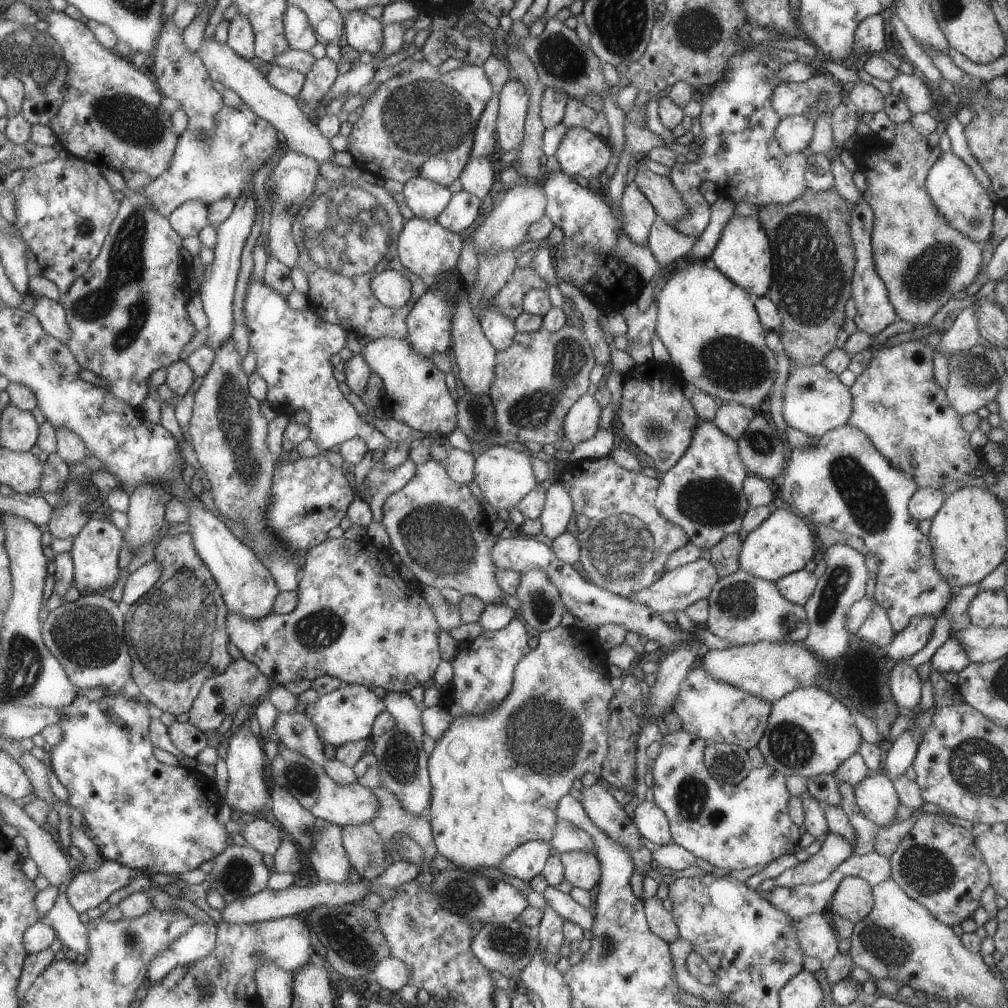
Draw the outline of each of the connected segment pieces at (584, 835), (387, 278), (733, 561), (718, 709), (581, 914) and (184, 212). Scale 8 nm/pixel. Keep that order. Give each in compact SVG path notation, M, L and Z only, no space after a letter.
M557 820L549 843L559 854L566 851L590 851L595 854L595 846L589 834L567 820Z
M394 269L372 275L371 287L384 306L400 308L410 300L410 280Z
M736 533L725 536L708 551L710 562L717 570L719 578L731 575L741 569L738 557L742 543L740 536Z
M699 663L691 667L686 680L682 681L672 709L682 720L684 730L708 744L728 743L749 751L764 736L772 707L770 701L710 676Z
M548 885L544 889L547 906L551 906L565 920L578 924L583 930L591 930L594 924L594 914L578 904L571 894L566 894L558 888Z
M191 200L175 208L167 217L172 228L181 236L198 237L200 230L209 225L208 209L202 201Z

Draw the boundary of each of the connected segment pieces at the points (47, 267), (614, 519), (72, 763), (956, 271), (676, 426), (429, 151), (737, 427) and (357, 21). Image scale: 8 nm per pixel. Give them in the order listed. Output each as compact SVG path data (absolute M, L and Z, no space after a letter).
M74 156L55 158L52 162L34 165L25 173L24 179L14 191L16 195L16 226L20 229L30 251L36 257L43 277L52 281L61 294L68 292L72 283L98 256L112 221L116 218L121 203L115 199L108 180L100 173L100 167L88 159Z
M611 454L598 460L571 461L562 469L558 480L573 502L573 513L567 530L579 542L579 561L586 570L587 578L601 589L628 597L630 593L648 588L662 578L672 552L689 543L684 530L664 518L656 508L655 500L660 478L653 479L643 473L630 472L622 468Z
M102 688L79 689L77 698L70 704L64 705L59 709L61 719L59 725L62 731L61 741L51 748L47 748L47 761L51 770L56 774L62 786L68 791L67 803L76 808L84 817L85 826L82 830L90 837L90 840L100 849L106 863L119 865L130 869L138 869L145 872L146 875L166 873L166 874L182 874L195 868L201 868L201 864L210 862L215 856L224 852L232 841L227 828L218 820L219 810L222 808L222 798L218 794L216 783L213 779L207 777L195 768L188 768L182 765L172 766L165 765L160 762L154 754L154 745L150 740L150 723L152 717L146 707L146 703L134 700L133 697L127 695L124 688L122 690Z
M906 121L896 125L895 138L886 142L874 133L859 137L859 146L854 150L858 158L858 170L868 177L868 189L863 194L873 208L873 257L877 275L884 281L888 298L895 308L898 318L924 328L944 304L956 292L966 290L981 270L982 248L950 223L936 210L925 187L928 171L941 152L937 147L930 148L926 138L914 130Z
M653 362L631 370L623 382L617 412L622 430L642 452L654 460L659 474L668 472L690 448L699 421L694 405L684 394L684 381L671 363Z
M413 60L402 72L381 83L363 104L364 112L347 136L347 152L366 175L373 174L379 180L392 178L404 184L412 177L426 177L447 187L460 178L468 164L476 125L494 93L495 88L481 66L464 64L461 68L440 74L439 68L428 61Z
M722 403L713 423L736 442L749 427L750 421L758 414L756 408L748 408L738 403Z
M362 11L349 12L344 23L344 49L352 55L370 52L376 57L383 45L383 25Z

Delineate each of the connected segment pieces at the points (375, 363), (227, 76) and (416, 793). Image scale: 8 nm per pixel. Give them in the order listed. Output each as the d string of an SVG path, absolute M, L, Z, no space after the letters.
M380 337L373 341L364 341L362 348L364 360L370 365L385 386L385 394L392 402L394 411L402 412L403 422L420 432L441 432L443 439L457 427L457 406L446 385L445 372L442 372L427 356L412 348L406 339Z
M204 38L197 52L212 80L218 80L225 88L231 88L240 96L241 100L249 106L256 116L267 120L289 146L290 151L296 151L314 160L319 164L334 162L334 152L329 139L327 139L317 124L312 124L308 116L299 109L298 101L290 95L285 95L281 90L273 87L266 78L265 68L259 68L250 59L245 59L236 54L228 45L222 46L220 42L210 42Z
M387 692L382 698L386 710L393 716L396 724L374 742L372 752L379 760L382 786L393 792L402 806L412 814L430 812L431 778L429 775L429 755L423 747L425 730L421 721L422 711L409 693Z

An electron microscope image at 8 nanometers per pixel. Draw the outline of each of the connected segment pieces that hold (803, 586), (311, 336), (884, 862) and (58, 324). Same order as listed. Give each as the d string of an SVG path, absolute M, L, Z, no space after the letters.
M802 569L779 578L775 583L786 600L804 606L815 591L817 582L815 573Z
M250 276L250 282L244 300L243 313L247 331L249 332L249 348L257 356L256 371L267 382L267 400L277 412L293 413L300 408L310 413L311 439L325 450L335 450L344 441L361 438L367 442L367 447L372 451L386 452L392 445L382 432L378 431L373 424L367 423L354 406L346 399L338 387L338 381L334 377L334 366L331 364L331 356L338 353L345 346L345 334L340 325L326 322L320 315L314 313L311 308L305 310L293 310L288 306L285 296L279 295L267 284L254 280Z
M876 851L865 855L849 856L838 868L844 877L860 877L869 882L872 887L891 877L891 864L888 857L879 855Z
M32 297L35 300L32 313L41 321L42 328L65 344L69 337L69 326L64 307L59 302L46 297Z

